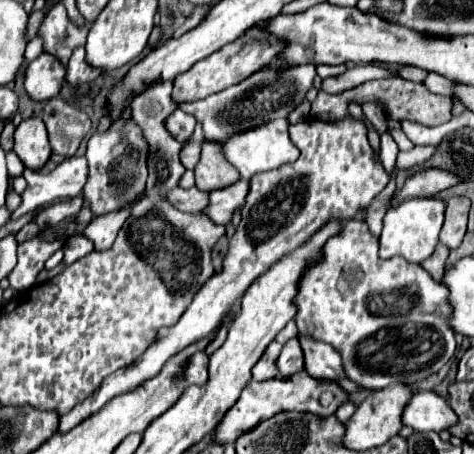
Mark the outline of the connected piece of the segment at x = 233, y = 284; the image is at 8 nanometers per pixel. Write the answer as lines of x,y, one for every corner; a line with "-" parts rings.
305,118
303,122
289,126
289,138
299,148
299,158
275,170
259,172
249,180
249,194
241,210
241,222
229,240
229,252
223,258
221,272
215,272
197,290
193,302
187,306
179,322
159,330
155,342
131,366
107,376
89,398
85,398
71,412
63,414
59,420
59,432
71,430
83,422
83,418
95,414
95,410
115,398
115,394
131,390
147,378
159,374
167,358
211,334
243,296
247,286
251,286
251,282
269,270
283,254
307,242
331,218
351,220
359,216
389,184
389,174
379,160
379,152
369,146
367,130
357,120
323,122

